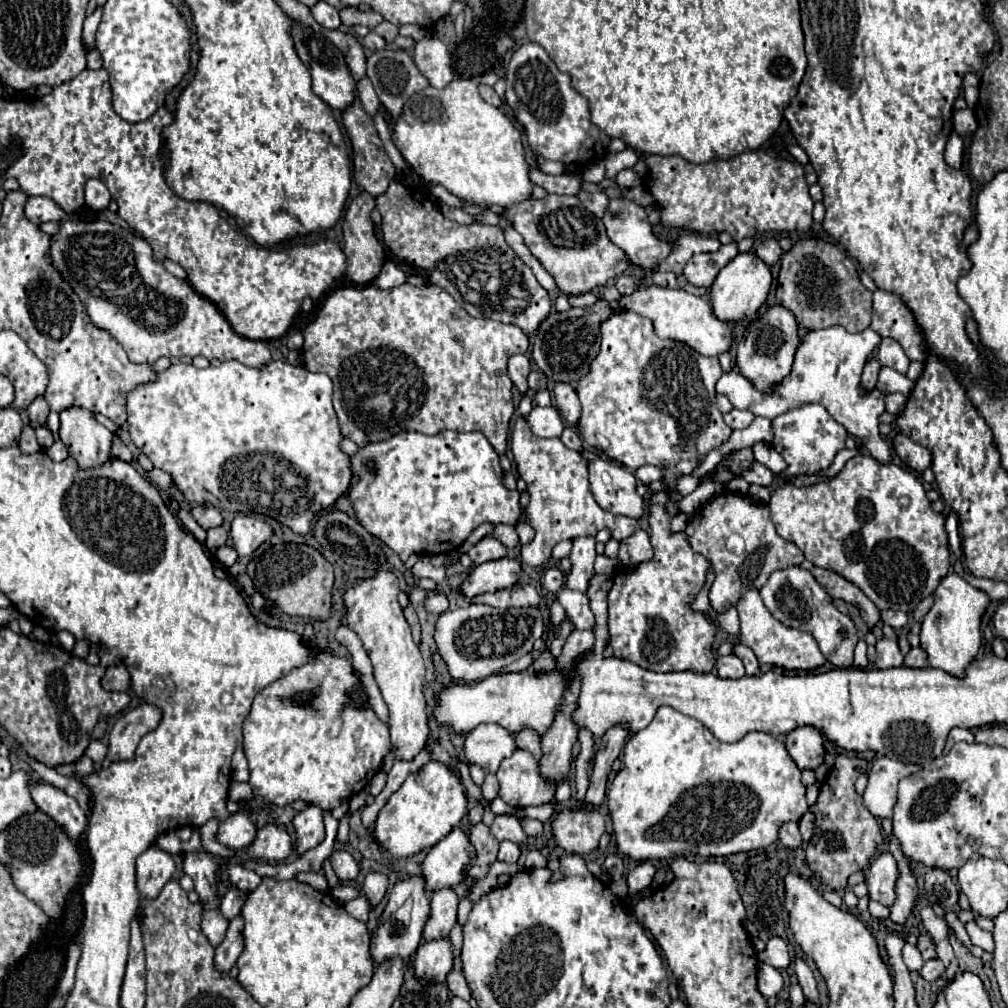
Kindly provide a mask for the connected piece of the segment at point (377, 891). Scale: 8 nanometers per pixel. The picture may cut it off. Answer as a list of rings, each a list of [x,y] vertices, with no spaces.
[[[370,872],[366,874],[364,878],[364,896],[370,900],[372,906],[378,906],[382,902],[382,898],[386,896],[386,890],[388,890],[388,878],[384,874],[378,874],[378,872]]]

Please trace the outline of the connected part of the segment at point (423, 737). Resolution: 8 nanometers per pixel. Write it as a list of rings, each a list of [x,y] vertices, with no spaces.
[[[378,572],[376,578],[360,580],[344,594],[348,608],[348,626],[360,636],[374,666],[374,678],[382,698],[390,710],[390,744],[396,760],[412,760],[430,736],[428,706],[424,698],[424,660],[418,646],[412,642],[410,626],[398,604],[398,578],[392,572]]]

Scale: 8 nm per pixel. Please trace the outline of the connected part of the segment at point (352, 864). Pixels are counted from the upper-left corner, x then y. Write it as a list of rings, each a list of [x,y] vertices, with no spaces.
[[[334,850],[332,856],[330,856],[330,864],[336,872],[336,876],[342,880],[342,882],[350,882],[350,880],[356,880],[358,876],[358,864],[356,860],[344,852],[344,850]]]

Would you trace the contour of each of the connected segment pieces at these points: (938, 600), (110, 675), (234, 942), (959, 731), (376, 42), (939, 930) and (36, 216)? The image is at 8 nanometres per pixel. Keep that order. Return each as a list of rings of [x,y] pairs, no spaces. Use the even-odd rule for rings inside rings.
[[[948,574],[942,578],[940,586],[934,592],[934,606],[922,620],[922,650],[928,654],[928,666],[940,668],[956,678],[966,676],[966,666],[976,658],[982,634],[980,634],[980,618],[988,606],[988,596],[970,586],[958,574]]]
[[[116,664],[116,666],[108,666],[106,674],[102,678],[102,686],[106,690],[116,690],[116,692],[128,692],[132,684],[130,672],[124,664]]]
[[[236,916],[234,920],[230,920],[230,926],[228,926],[228,932],[224,936],[224,940],[216,946],[216,956],[214,956],[214,964],[218,970],[224,970],[228,972],[238,956],[242,954],[244,950],[244,918],[242,916]]]
[[[954,728],[954,730],[948,734],[946,746],[944,746],[944,754],[950,752],[950,748],[952,748],[956,742],[974,742],[974,734],[972,734],[970,730],[964,730],[964,728]]]
[[[370,32],[364,40],[362,40],[362,44],[364,44],[364,48],[368,48],[368,50],[382,50],[384,46],[386,46],[386,40],[382,38],[382,36],[378,36],[378,34],[374,34],[374,32]]]
[[[930,906],[922,908],[920,916],[922,916],[922,924],[928,930],[928,934],[930,934],[930,938],[932,938],[934,944],[938,944],[938,942],[942,942],[942,940],[948,938],[948,924],[944,922],[944,918],[936,916]]]
[[[32,196],[26,202],[26,218],[34,224],[44,224],[44,222],[52,222],[52,220],[64,220],[66,212],[50,198]]]

